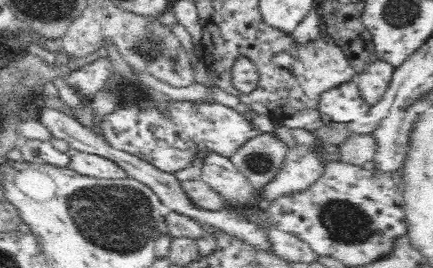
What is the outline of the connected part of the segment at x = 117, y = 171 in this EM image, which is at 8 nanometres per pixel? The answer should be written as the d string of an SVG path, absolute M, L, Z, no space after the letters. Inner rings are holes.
M71 147L66 154L70 157L68 167L77 173L105 180L127 179L127 173L122 167L103 156L85 153Z

